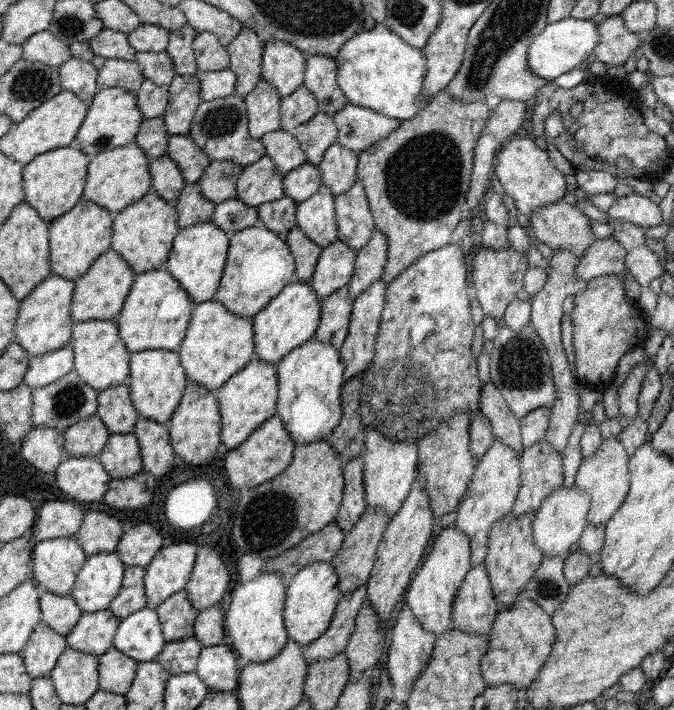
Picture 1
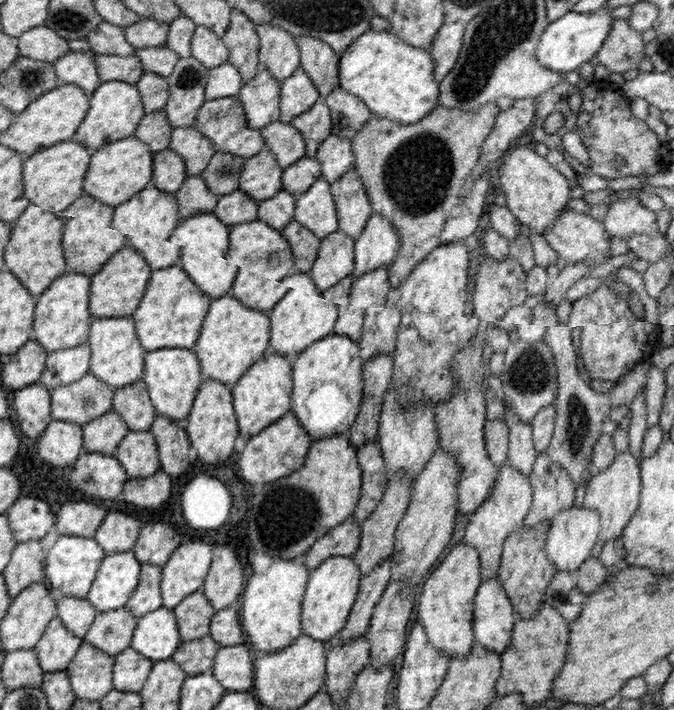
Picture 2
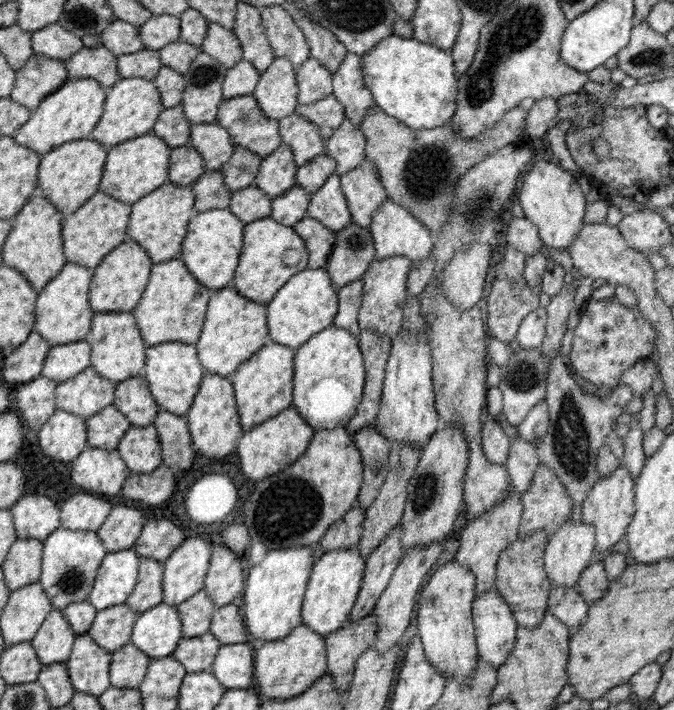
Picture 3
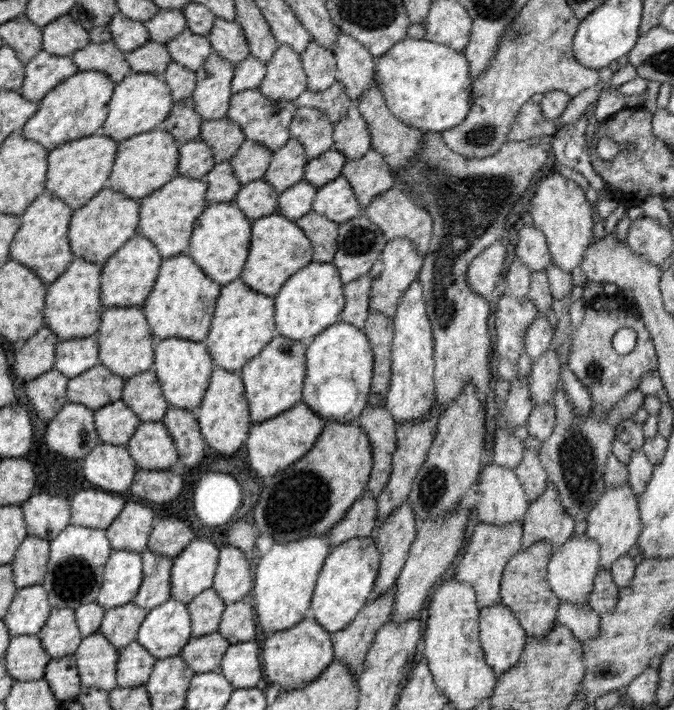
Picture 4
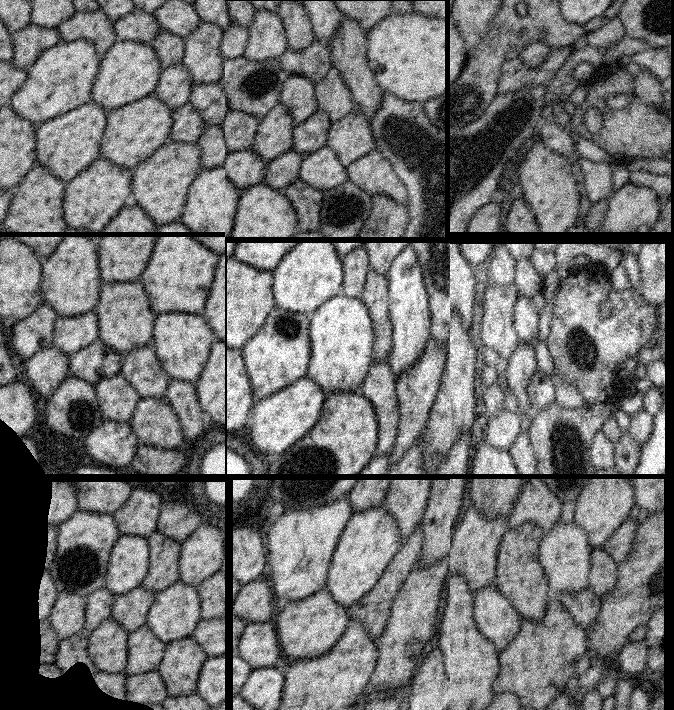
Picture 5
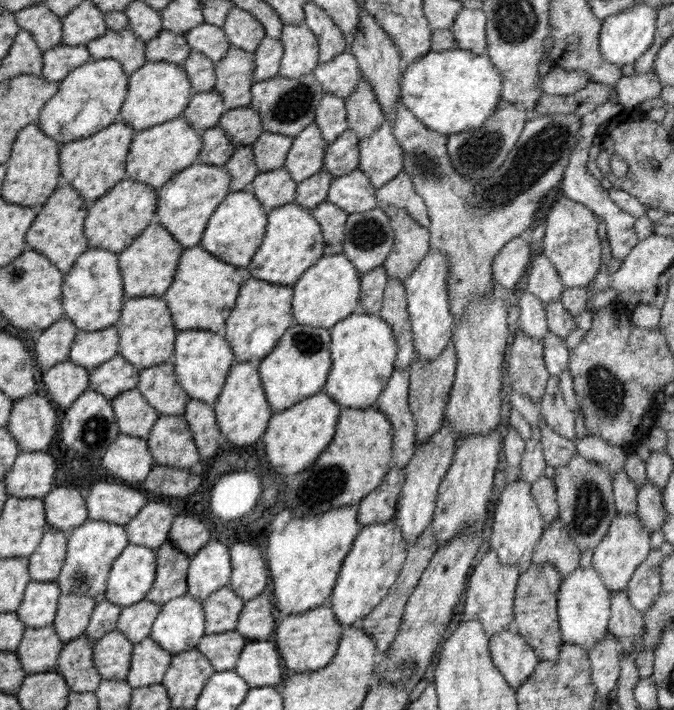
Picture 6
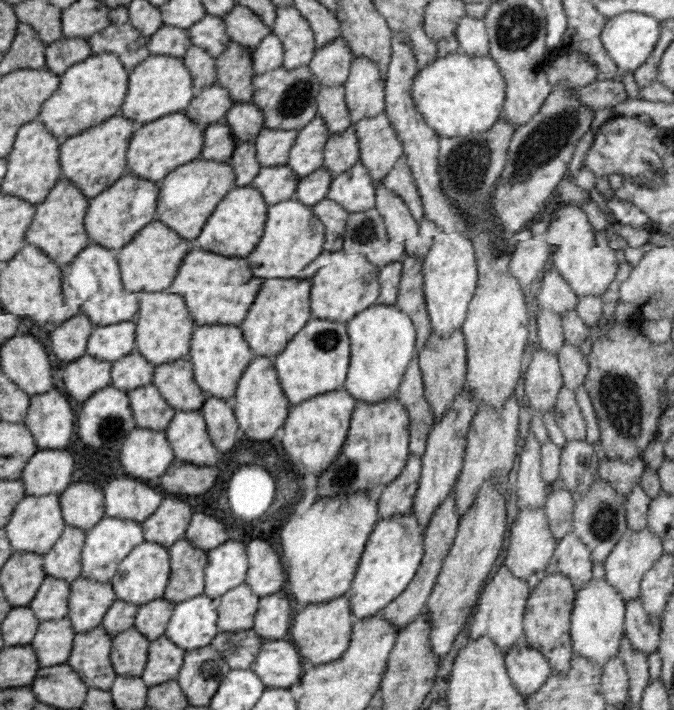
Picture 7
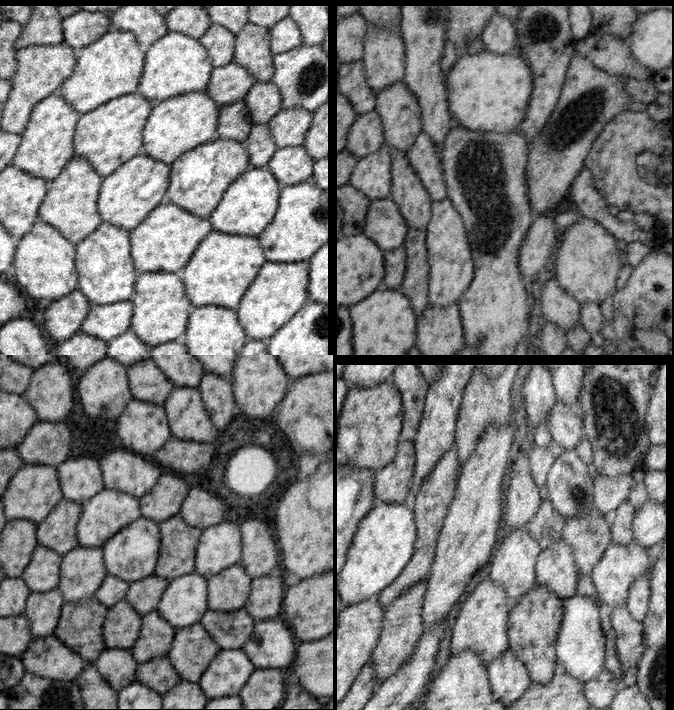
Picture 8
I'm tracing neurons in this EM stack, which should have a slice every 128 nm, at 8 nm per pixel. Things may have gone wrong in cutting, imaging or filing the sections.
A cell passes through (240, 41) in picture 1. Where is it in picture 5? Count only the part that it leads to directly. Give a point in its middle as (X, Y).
(242, 12)

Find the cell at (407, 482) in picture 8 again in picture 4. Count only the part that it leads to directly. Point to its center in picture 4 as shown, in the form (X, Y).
(360, 520)

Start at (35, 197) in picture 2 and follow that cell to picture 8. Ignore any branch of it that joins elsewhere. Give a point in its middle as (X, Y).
(111, 135)

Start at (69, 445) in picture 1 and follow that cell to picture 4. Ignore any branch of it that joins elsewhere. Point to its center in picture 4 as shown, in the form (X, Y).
(116, 425)

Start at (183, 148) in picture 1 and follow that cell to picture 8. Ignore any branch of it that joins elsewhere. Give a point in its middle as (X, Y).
(264, 103)

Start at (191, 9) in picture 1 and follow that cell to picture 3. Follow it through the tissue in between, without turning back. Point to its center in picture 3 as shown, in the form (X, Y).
(218, 5)

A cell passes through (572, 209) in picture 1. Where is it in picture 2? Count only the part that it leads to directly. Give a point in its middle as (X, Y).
(576, 238)

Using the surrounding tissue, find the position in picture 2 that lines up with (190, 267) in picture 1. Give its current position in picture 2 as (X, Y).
(198, 268)

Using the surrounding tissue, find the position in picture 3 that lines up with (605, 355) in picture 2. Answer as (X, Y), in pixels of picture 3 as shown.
(597, 354)

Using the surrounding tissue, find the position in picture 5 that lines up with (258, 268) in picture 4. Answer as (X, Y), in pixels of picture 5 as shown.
(246, 249)

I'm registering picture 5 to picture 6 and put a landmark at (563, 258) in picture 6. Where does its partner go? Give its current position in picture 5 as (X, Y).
(546, 217)

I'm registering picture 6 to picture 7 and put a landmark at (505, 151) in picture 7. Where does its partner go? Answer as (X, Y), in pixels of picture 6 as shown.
(513, 150)

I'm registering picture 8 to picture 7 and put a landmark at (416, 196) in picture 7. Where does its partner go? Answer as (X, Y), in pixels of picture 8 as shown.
(428, 186)

